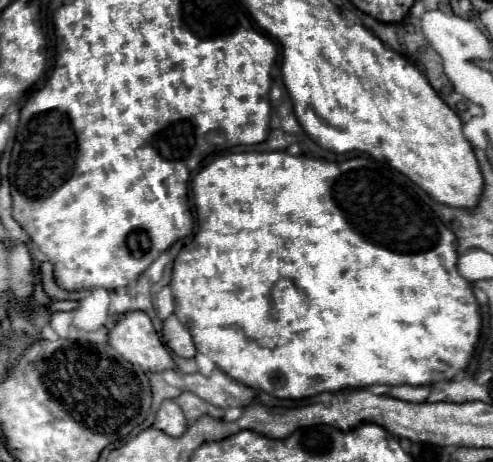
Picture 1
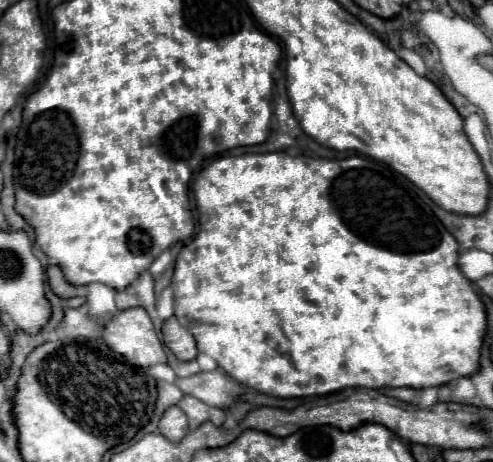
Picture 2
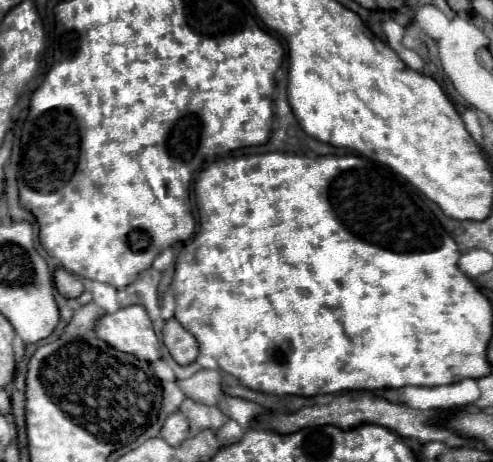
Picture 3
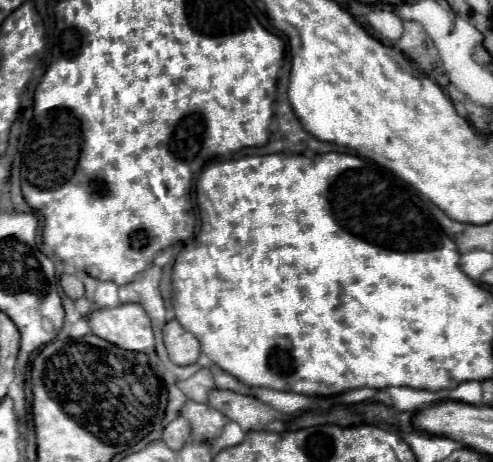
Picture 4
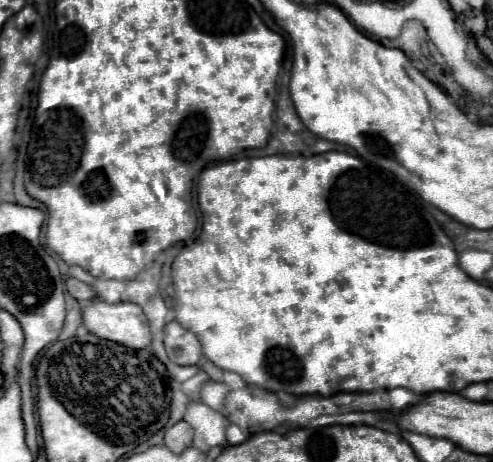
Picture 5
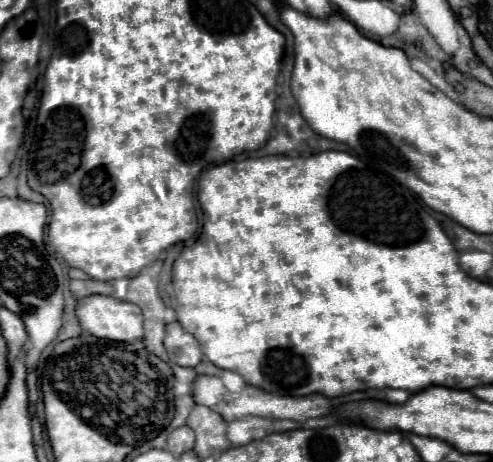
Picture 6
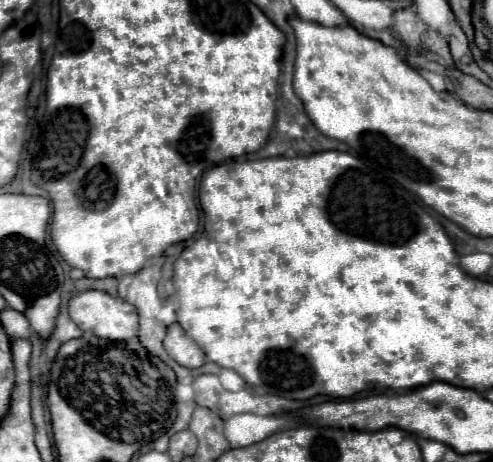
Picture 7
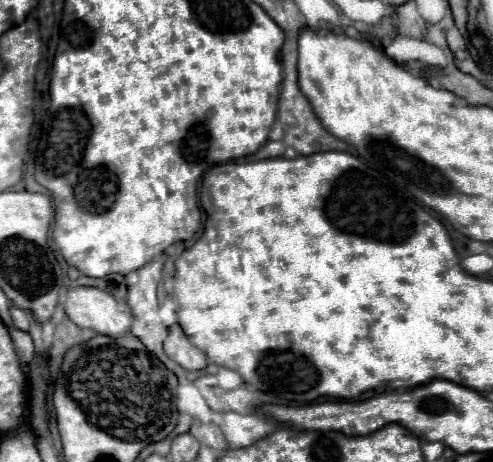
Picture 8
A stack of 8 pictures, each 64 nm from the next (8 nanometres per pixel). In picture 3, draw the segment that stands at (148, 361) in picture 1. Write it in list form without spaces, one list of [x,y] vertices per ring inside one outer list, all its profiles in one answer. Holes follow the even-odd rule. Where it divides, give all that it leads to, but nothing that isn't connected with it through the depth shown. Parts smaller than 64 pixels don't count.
[[[126,306],[112,314],[104,314],[96,320],[94,332],[100,340],[120,352],[128,352],[140,360],[158,360],[158,338],[148,322],[148,314],[142,306]]]

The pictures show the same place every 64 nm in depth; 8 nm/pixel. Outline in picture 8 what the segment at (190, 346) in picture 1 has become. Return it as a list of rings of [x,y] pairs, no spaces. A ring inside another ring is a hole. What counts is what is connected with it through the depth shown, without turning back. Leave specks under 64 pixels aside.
[[[178,324],[166,327],[166,330],[168,334],[164,338],[164,352],[168,354],[168,358],[172,358],[176,364],[180,364],[184,370],[190,370],[190,372],[206,368],[208,364],[206,354],[194,344],[190,344],[190,340],[186,338],[186,334]]]

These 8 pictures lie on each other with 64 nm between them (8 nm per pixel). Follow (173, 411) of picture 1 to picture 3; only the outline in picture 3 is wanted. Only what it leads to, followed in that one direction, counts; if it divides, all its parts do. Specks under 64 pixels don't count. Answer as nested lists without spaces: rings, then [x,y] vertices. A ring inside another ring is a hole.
[[[174,412],[162,426],[160,436],[170,444],[170,446],[180,446],[190,434],[188,428],[188,418],[182,412]]]

